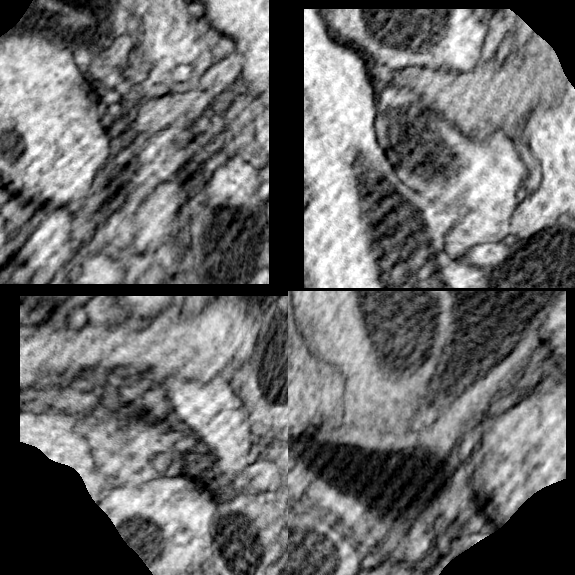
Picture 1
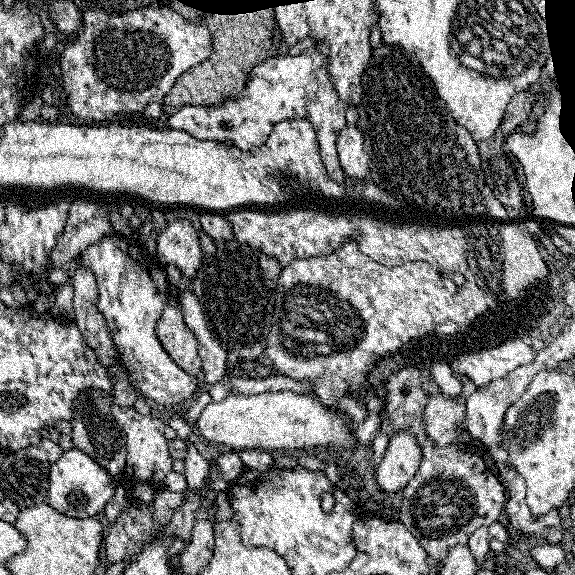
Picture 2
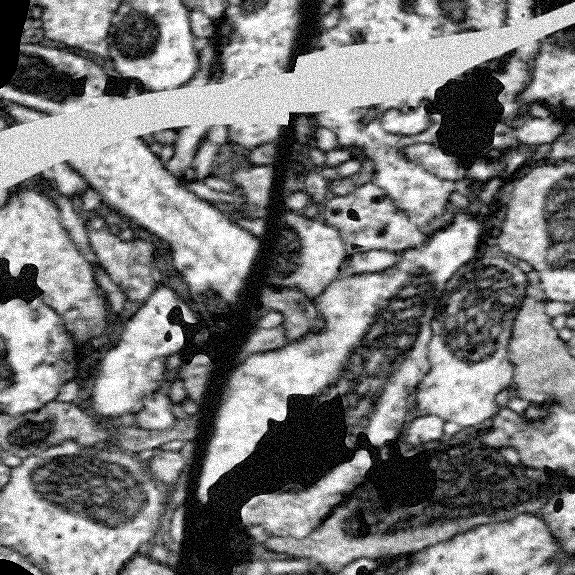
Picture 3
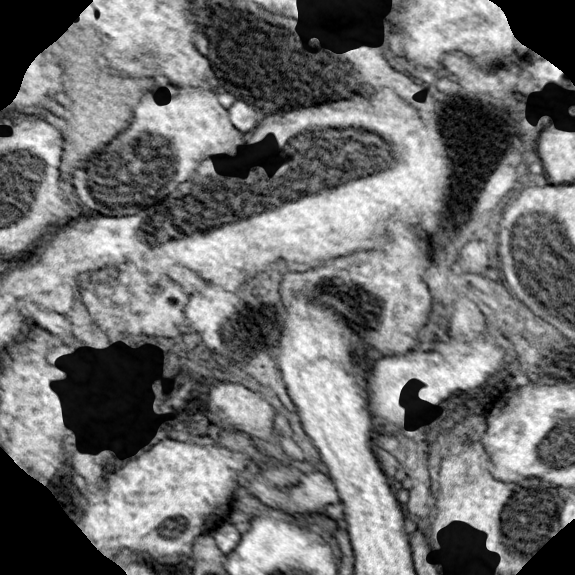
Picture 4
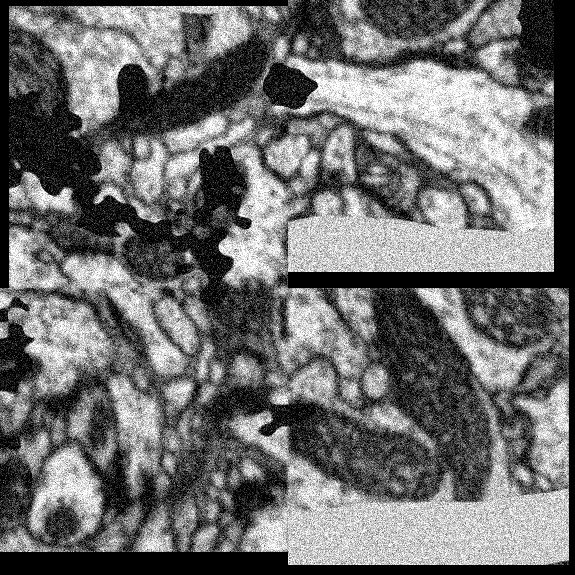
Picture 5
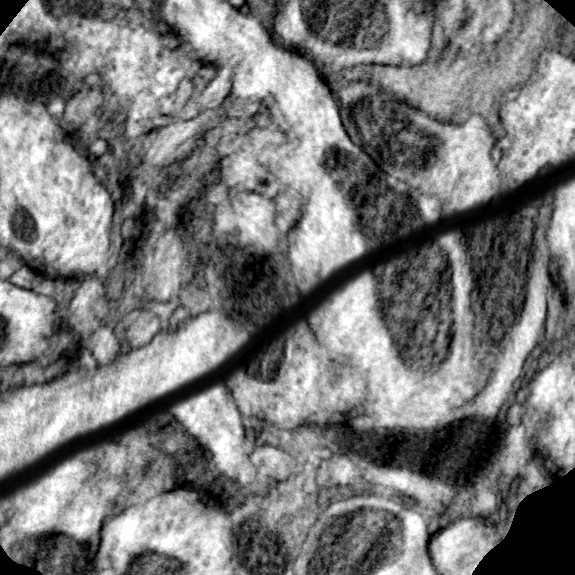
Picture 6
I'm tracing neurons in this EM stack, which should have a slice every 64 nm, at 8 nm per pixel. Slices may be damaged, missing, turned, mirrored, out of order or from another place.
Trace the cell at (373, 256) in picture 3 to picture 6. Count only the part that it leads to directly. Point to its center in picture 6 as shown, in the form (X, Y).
(288, 204)

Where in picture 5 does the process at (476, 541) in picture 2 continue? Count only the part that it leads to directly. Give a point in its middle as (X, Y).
(191, 287)

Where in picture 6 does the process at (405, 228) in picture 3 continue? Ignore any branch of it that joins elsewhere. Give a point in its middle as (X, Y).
(243, 173)

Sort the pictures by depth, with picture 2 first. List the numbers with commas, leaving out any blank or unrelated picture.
2, 5, 1, 6, 4, 3

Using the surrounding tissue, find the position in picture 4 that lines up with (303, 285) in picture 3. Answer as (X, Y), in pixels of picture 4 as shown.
(239, 288)

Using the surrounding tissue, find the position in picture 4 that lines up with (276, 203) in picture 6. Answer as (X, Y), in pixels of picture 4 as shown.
(192, 295)

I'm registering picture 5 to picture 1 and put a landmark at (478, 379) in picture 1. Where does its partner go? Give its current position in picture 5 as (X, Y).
(488, 448)

